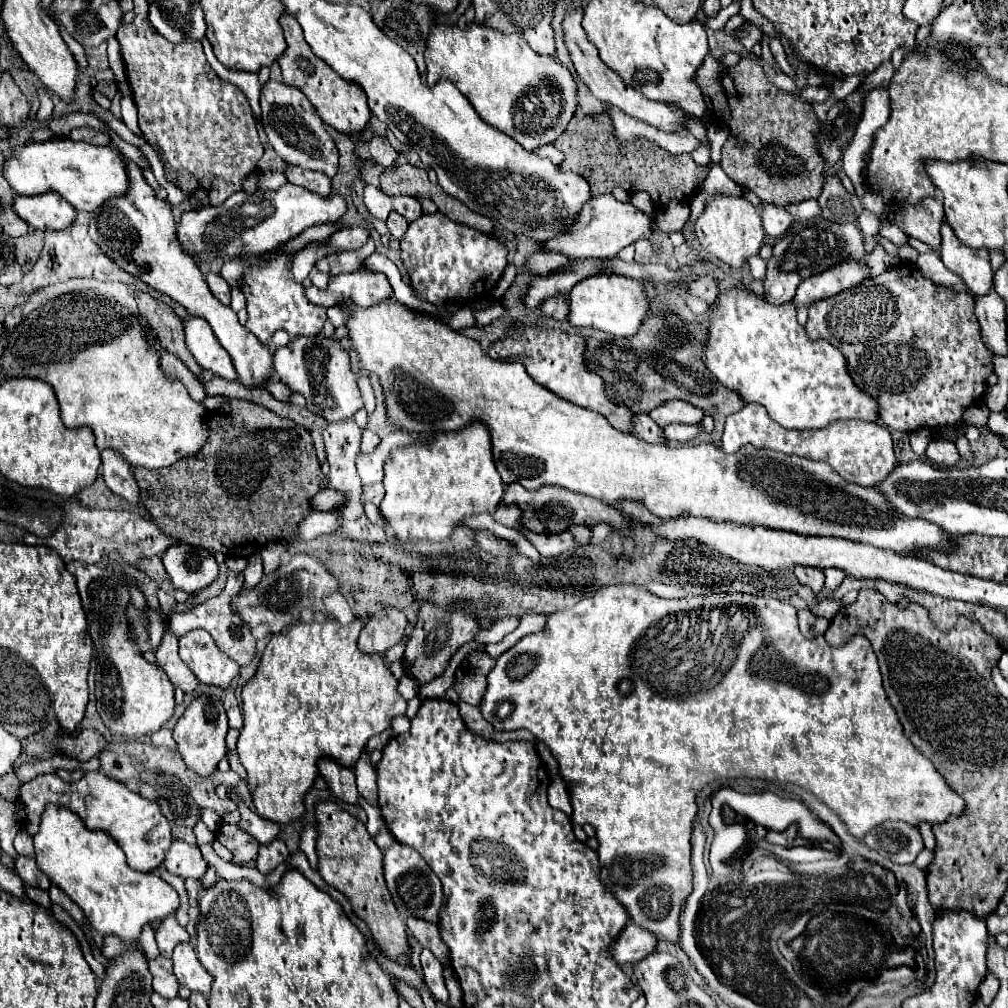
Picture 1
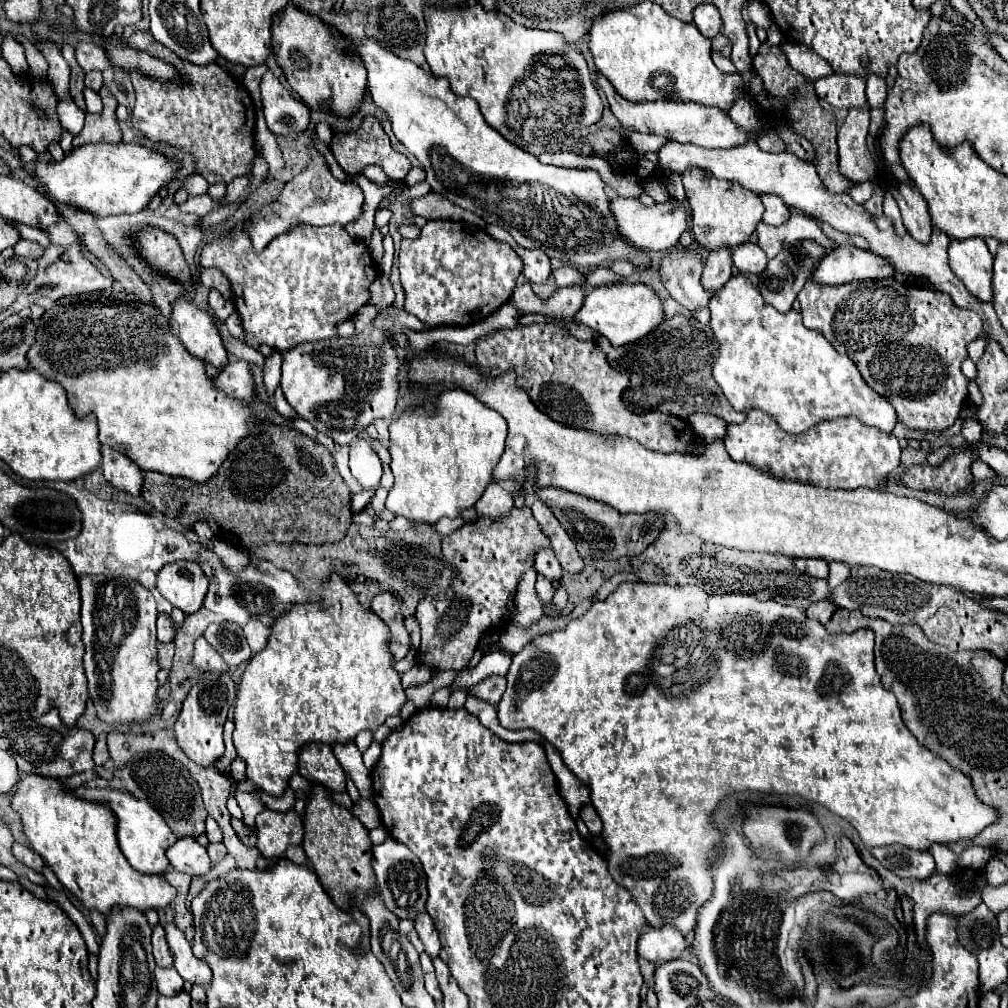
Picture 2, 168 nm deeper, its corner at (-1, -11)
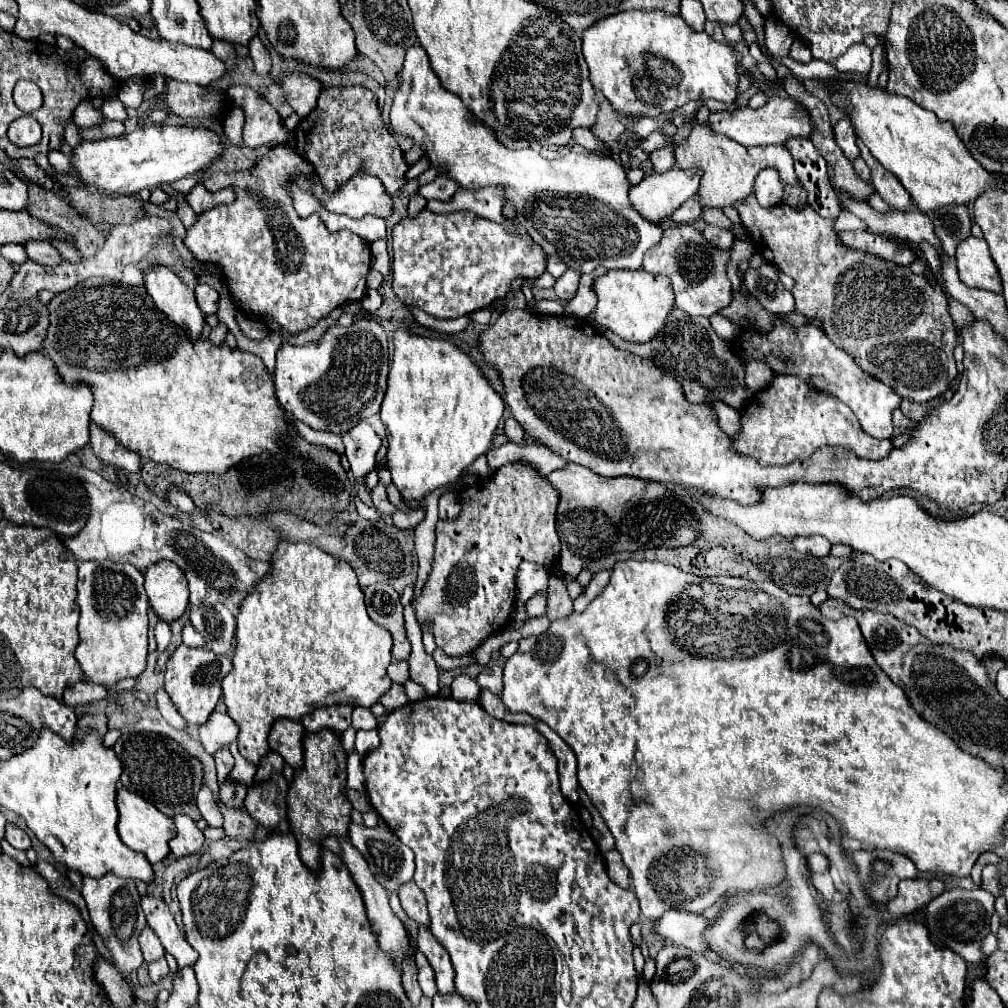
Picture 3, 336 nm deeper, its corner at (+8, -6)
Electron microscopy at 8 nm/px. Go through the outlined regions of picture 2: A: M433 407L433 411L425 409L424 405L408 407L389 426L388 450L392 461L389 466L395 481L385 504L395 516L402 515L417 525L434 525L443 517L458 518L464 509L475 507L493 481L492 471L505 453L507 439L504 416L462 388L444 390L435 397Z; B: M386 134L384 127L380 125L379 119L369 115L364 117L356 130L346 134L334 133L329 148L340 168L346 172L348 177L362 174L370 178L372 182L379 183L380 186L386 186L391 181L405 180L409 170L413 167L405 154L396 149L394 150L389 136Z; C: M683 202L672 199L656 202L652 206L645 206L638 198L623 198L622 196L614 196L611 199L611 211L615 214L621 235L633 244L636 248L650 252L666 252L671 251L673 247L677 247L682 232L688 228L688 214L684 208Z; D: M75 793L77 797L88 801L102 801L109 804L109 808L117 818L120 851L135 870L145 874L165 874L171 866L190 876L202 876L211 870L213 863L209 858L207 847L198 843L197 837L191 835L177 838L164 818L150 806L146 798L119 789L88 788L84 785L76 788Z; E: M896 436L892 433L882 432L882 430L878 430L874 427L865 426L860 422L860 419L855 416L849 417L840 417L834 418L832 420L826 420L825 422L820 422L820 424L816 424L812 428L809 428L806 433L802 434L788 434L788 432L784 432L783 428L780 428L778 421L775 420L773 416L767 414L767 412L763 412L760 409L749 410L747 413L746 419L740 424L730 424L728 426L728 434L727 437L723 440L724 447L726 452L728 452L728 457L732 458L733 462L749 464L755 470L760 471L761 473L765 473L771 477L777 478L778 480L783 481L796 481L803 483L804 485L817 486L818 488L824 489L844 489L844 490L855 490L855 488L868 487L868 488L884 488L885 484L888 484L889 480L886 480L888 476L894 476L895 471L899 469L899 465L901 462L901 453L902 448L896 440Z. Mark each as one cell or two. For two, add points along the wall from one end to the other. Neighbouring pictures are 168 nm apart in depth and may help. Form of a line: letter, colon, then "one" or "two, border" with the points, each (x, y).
A: one
B: two, border (362, 173), (369, 165), (375, 164), (391, 180)
C: one
D: two, border (177, 838), (166, 850), (167, 860), (170, 865)
E: one

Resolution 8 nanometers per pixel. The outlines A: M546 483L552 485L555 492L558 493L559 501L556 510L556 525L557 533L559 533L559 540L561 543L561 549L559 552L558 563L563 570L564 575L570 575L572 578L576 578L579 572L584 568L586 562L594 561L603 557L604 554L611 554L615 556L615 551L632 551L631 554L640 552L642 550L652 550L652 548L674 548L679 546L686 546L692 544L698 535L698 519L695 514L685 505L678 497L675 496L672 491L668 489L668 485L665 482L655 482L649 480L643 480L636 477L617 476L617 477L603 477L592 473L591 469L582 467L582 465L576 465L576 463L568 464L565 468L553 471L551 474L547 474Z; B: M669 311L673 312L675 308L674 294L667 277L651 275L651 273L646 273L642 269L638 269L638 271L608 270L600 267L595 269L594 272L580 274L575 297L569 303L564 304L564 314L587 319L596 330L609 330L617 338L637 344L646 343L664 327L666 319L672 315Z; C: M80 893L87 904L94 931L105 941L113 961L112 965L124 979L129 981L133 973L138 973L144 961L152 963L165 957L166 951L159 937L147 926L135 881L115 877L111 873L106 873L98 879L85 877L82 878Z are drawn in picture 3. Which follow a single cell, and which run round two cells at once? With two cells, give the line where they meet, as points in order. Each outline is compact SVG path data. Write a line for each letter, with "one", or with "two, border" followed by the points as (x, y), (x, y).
A: one
B: two, border (607, 269), (592, 281), (591, 291), (595, 296), (595, 304), (587, 318)
C: two, border (146, 926), (140, 931), (137, 938), (144, 960)

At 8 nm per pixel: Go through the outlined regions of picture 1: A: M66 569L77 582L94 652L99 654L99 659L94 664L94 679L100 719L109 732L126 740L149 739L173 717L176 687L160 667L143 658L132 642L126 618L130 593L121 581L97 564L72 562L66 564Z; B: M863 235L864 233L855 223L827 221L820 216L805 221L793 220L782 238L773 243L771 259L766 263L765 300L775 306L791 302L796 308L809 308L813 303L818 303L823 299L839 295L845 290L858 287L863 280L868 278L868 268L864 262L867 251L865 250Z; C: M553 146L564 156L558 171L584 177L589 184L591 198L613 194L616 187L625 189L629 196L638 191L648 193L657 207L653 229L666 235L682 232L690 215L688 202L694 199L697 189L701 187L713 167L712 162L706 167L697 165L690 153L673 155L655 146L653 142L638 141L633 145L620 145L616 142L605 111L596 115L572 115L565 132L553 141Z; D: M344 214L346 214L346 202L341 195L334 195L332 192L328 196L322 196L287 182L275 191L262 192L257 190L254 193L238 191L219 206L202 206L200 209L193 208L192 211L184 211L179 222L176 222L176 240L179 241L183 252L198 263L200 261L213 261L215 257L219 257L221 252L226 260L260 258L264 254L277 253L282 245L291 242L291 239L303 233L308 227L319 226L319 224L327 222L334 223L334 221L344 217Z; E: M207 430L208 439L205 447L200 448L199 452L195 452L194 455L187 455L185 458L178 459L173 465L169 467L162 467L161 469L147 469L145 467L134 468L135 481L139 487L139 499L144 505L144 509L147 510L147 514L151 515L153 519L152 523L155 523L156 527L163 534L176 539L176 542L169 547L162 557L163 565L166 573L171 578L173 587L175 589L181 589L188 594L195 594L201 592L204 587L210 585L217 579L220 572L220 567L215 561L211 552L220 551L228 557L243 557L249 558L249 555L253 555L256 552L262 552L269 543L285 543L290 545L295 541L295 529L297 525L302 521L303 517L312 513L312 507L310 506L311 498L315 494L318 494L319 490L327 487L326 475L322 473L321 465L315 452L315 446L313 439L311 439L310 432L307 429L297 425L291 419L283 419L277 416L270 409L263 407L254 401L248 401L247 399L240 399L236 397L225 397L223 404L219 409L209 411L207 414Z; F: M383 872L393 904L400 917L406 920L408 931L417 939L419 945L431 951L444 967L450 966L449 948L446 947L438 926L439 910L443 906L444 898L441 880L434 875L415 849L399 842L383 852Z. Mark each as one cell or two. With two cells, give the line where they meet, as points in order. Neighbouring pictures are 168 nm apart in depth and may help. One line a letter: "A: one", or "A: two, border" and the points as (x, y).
A: one
B: two, border (863, 262), (844, 261), (830, 269), (803, 279), (796, 286), (791, 301)
C: two, border (687, 202), (671, 200), (665, 206), (657, 209)
D: one
E: two, border (176, 542), (183, 542), (192, 546), (202, 546), (210, 552)
F: two, border (405, 919), (407, 917), (416, 917), (437, 924)

